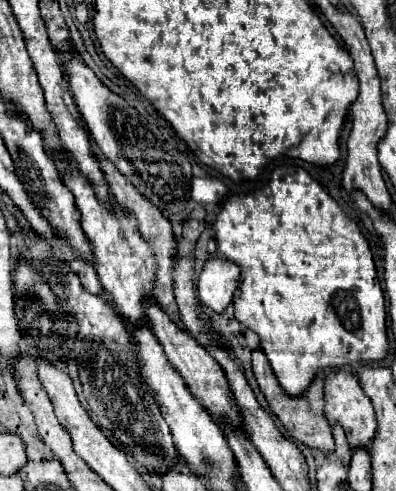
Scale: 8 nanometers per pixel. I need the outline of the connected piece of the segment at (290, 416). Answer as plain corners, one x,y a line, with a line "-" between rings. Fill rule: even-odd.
256,348
256,350
252,352
252,368
254,368
254,376
256,376
258,384
260,384
264,396
266,396
270,408
272,408
272,412
280,418
280,422
282,422
282,426
286,428
286,432
288,432
294,440
304,442
304,444
308,444
310,448
318,448
318,450
322,450
322,452
334,450
332,428
330,428
330,424
328,424
328,420
326,420
326,416
324,416
324,390
322,390
324,378
316,376
304,394
300,394
300,396
288,396
288,394
284,392
284,388
280,386
278,378
274,376
266,354
264,354
260,348

